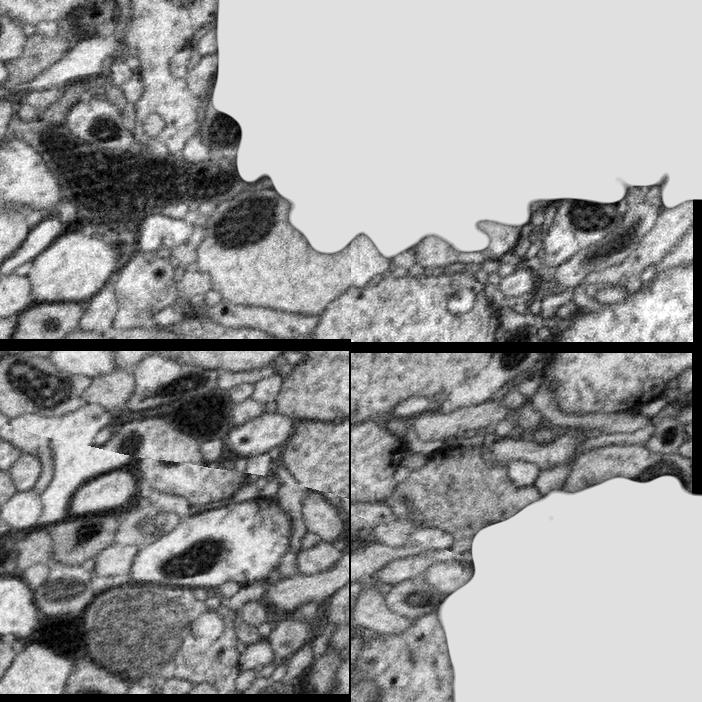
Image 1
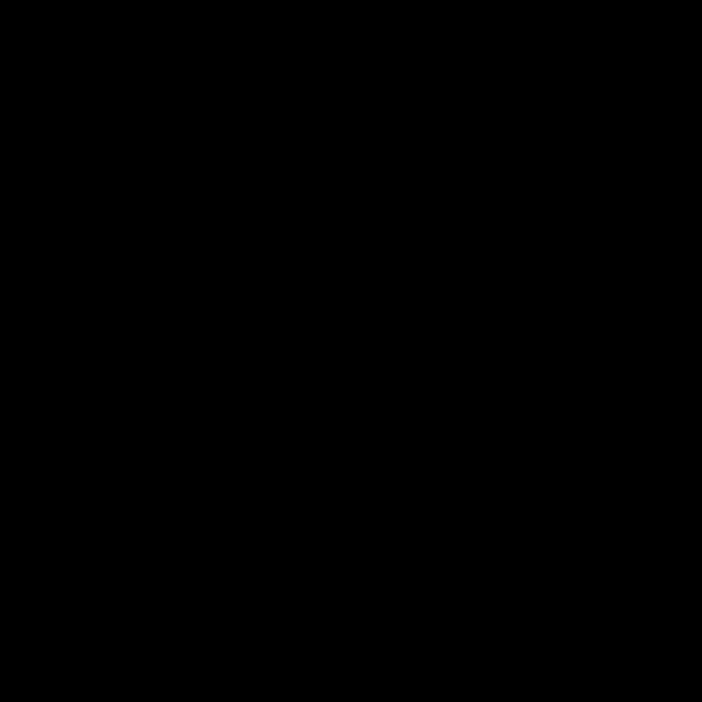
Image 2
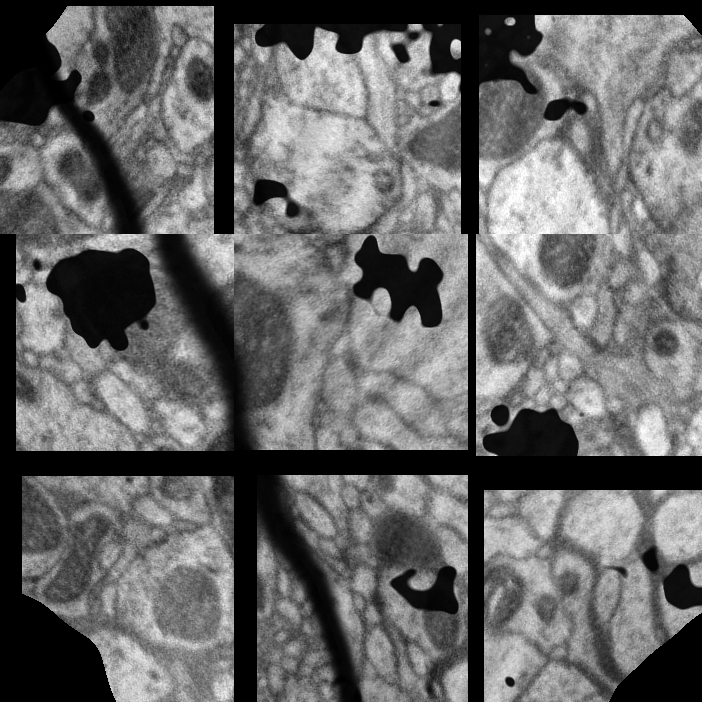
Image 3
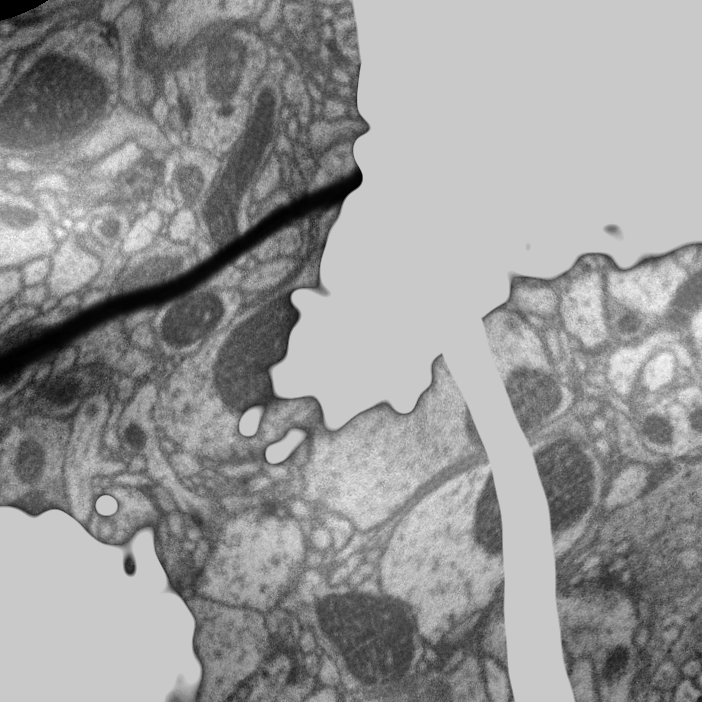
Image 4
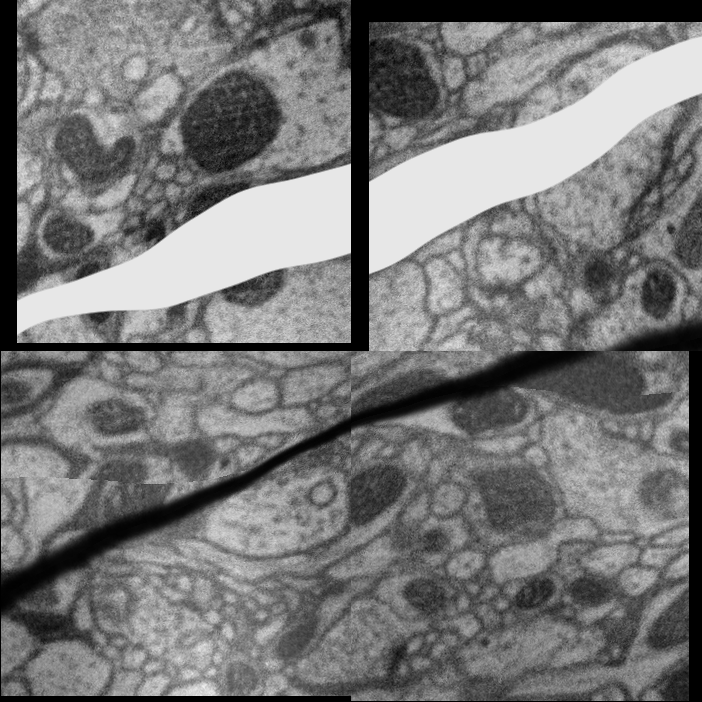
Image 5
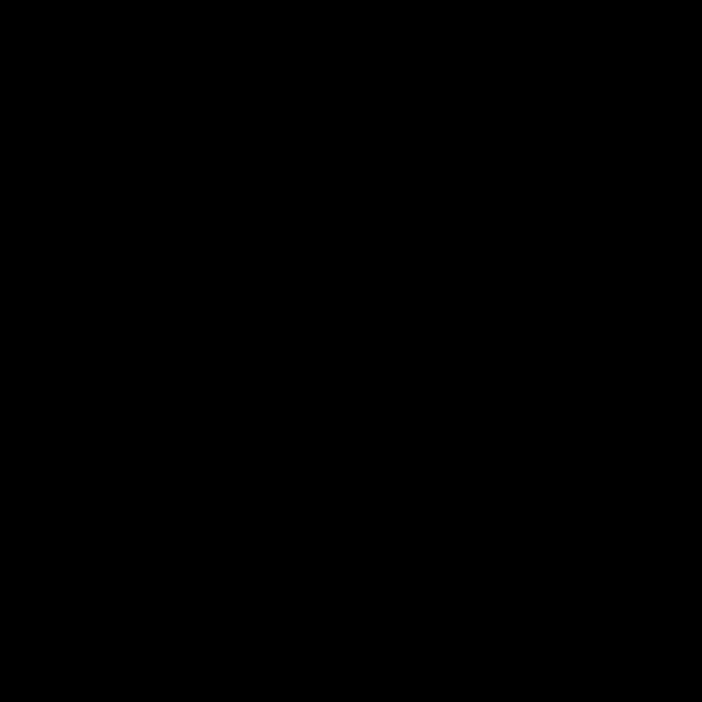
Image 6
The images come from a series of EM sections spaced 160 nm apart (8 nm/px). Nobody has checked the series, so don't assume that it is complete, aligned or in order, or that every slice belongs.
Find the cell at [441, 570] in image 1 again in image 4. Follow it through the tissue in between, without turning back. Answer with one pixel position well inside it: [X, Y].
[144, 229]

